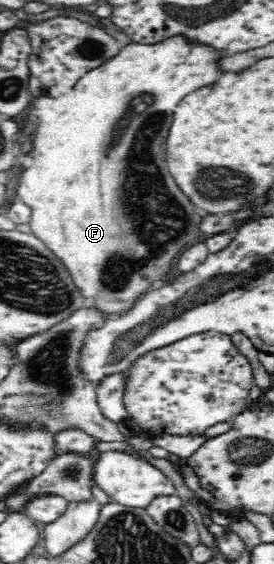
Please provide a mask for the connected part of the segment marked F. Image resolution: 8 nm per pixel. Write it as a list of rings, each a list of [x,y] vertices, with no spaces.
[[[173,36],[172,39],[161,42],[161,44],[129,43],[120,50],[117,56],[113,56],[99,68],[87,72],[65,94],[59,95],[57,98],[51,98],[44,94],[32,98],[32,113],[37,116],[37,130],[33,136],[33,147],[30,155],[33,163],[31,167],[22,172],[19,186],[16,188],[16,196],[19,196],[32,212],[29,223],[32,233],[39,240],[43,240],[45,246],[63,262],[63,266],[71,274],[71,280],[77,286],[79,294],[83,298],[91,300],[89,307],[106,318],[123,316],[129,310],[133,310],[137,300],[141,300],[153,288],[165,283],[165,278],[171,272],[171,266],[177,262],[177,258],[181,256],[183,251],[195,243],[202,242],[207,237],[200,227],[203,223],[204,213],[197,212],[197,208],[183,194],[183,190],[175,184],[175,180],[169,172],[169,164],[165,162],[165,140],[167,140],[167,132],[171,126],[171,116],[173,116],[171,110],[187,94],[191,94],[199,88],[205,88],[219,78],[219,72],[215,68],[215,60],[219,54],[223,54],[223,52],[218,52],[211,47],[195,47],[181,36]]]

